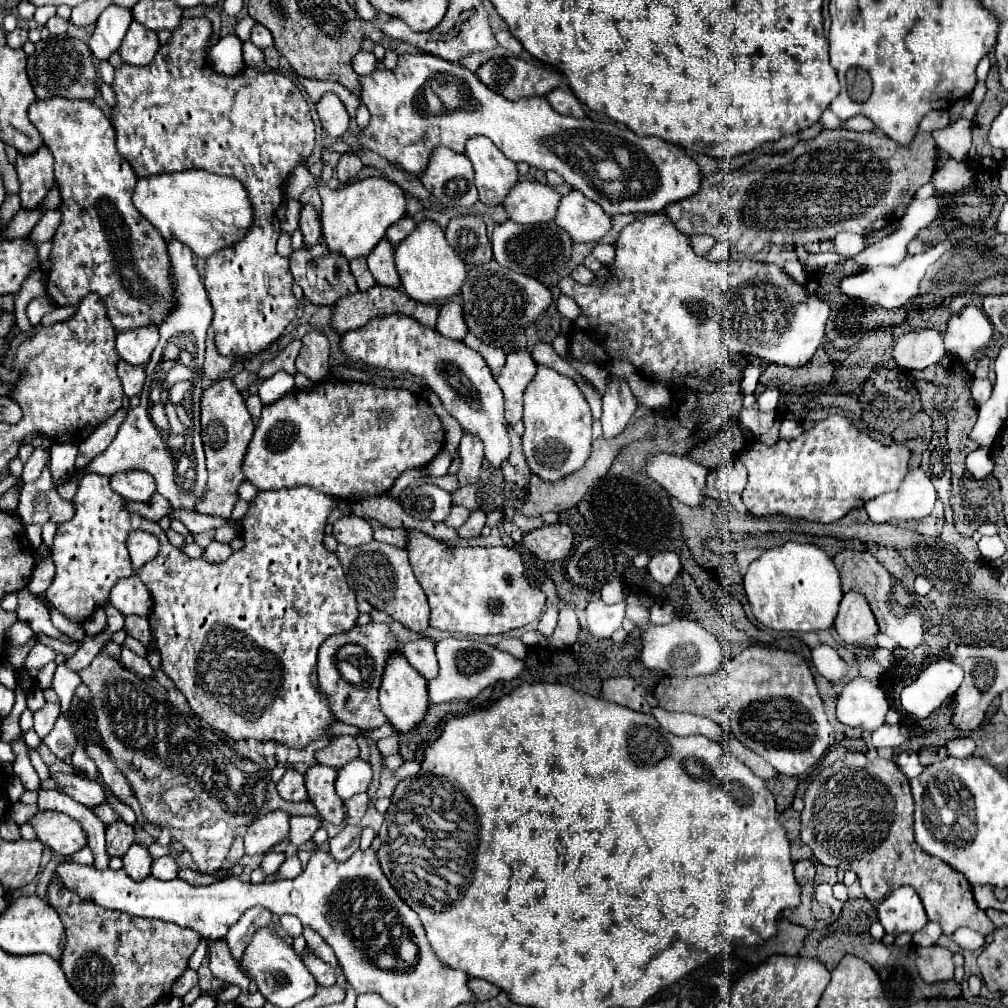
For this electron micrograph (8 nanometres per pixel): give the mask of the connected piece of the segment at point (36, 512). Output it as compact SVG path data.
M48 465L42 471L40 479L36 479L34 483L22 485L18 515L24 525L30 525L30 523L44 525L48 521L60 525L74 515L74 505L70 501L64 501L56 493Z

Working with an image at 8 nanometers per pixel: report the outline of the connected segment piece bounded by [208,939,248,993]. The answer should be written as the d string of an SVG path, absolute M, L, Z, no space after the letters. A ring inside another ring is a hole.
M208 941L208 949L210 949L210 971L214 977L218 977L220 981L224 981L226 985L236 985L240 987L244 993L248 991L248 979L242 975L238 963L232 959L226 941Z

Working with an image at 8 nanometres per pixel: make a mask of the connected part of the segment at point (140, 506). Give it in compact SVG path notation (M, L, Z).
M154 493L146 503L126 503L126 509L132 511L132 513L142 515L144 519L158 521L168 513L170 503L166 503L166 499L160 493Z

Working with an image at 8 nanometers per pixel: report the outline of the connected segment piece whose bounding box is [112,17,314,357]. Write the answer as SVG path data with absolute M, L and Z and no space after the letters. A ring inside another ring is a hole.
M184 17L178 31L172 31L172 37L166 45L160 45L154 61L146 67L130 67L128 63L122 63L120 67L116 67L114 71L114 83L112 89L116 93L116 105L112 107L112 125L116 129L116 149L118 153L130 163L130 167L134 169L134 173L138 177L148 177L148 175L158 175L158 173L174 173L174 171L188 171L188 169L204 169L208 173L216 173L216 175L228 175L228 177L236 177L248 191L248 199L250 205L254 209L254 223L252 227L246 231L244 239L240 239L238 243L224 247L220 251L216 251L214 255L210 255L206 259L206 267L204 267L204 285L208 291L208 299L212 303L214 309L214 321L212 321L212 329L214 329L214 341L216 341L216 349L222 355L258 355L260 351L264 351L268 345L272 345L282 331L290 325L290 321L296 315L296 307L298 301L292 295L292 273L288 269L288 259L280 257L276 253L276 241L280 237L280 219L278 219L278 209L284 203L284 185L288 183L290 173L294 171L294 167L300 165L300 161L304 161L312 149L314 149L314 121L310 117L310 109L308 103L304 99L304 95L300 93L300 89L296 87L296 83L288 77L282 77L278 73L266 73L266 71L258 71L256 68L244 68L244 73L236 75L236 77L228 77L222 73L216 73L206 59L206 47L208 47L208 39L212 33L212 21L206 17Z

